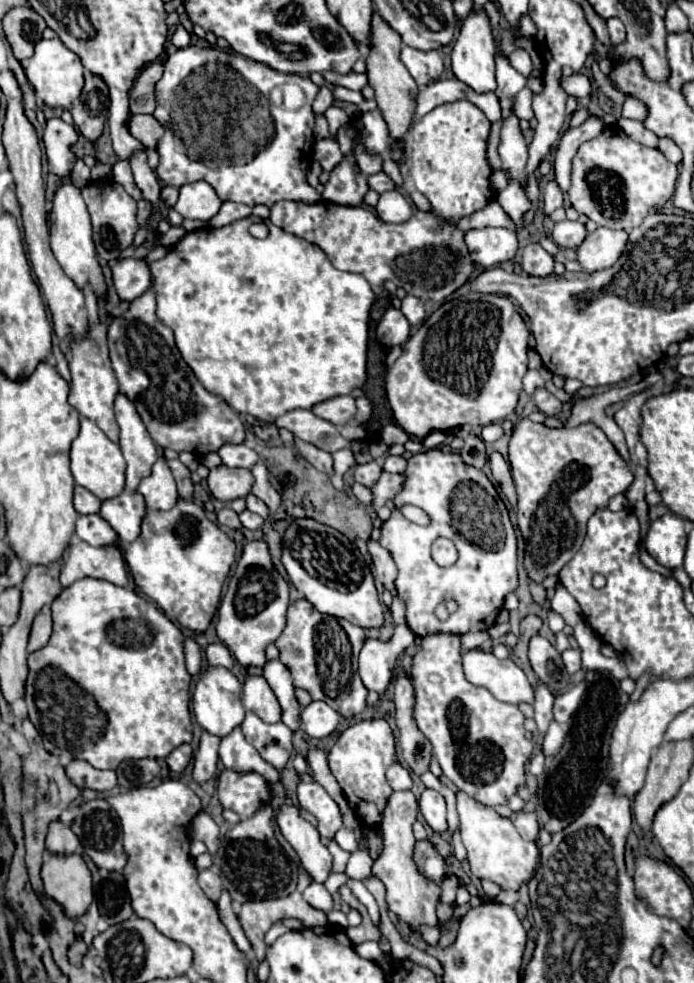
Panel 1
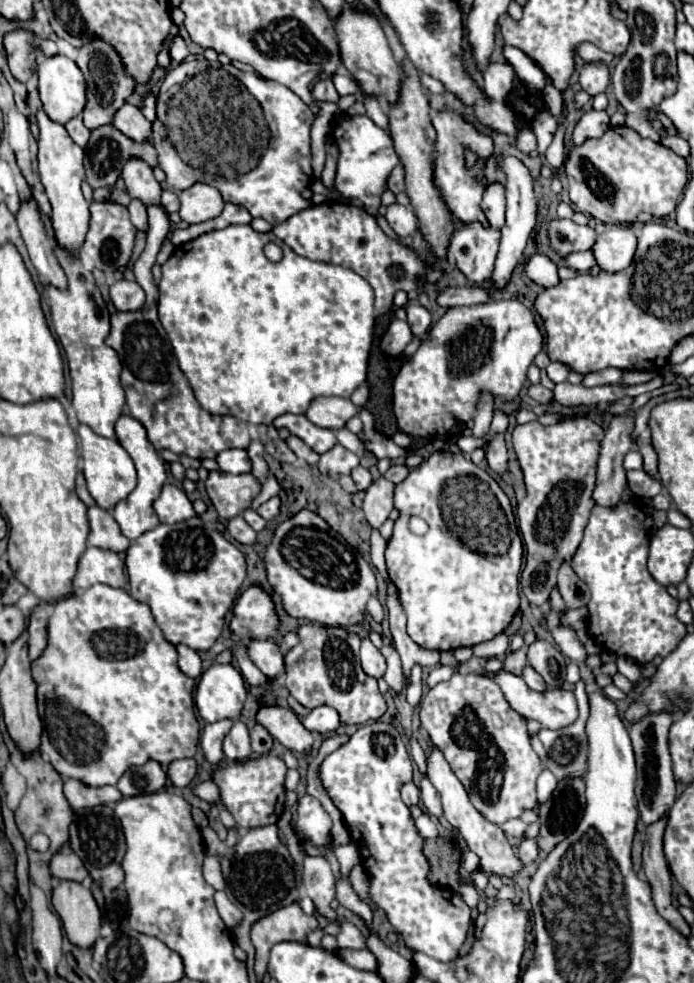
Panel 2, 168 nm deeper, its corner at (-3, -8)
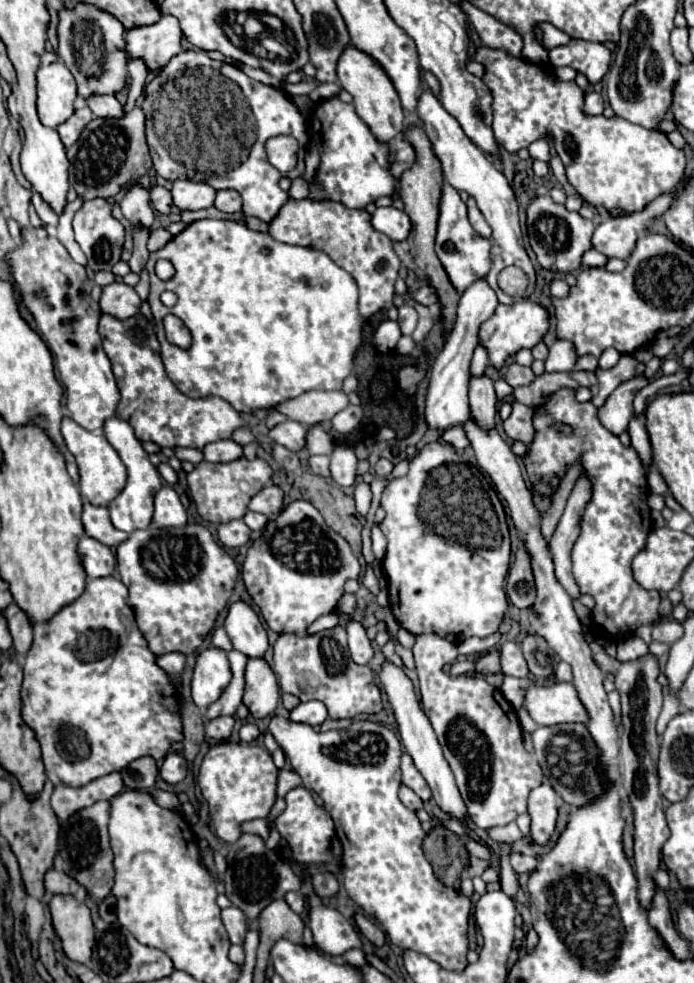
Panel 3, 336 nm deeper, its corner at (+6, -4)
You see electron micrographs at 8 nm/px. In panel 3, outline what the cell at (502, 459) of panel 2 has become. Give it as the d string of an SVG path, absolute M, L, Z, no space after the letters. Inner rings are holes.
M488 377L470 379L470 415L484 431L492 431L496 427L496 395L494 383Z

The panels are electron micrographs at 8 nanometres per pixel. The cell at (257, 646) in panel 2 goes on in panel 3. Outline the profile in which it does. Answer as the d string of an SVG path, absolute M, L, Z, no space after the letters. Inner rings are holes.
M242 601L232 603L228 609L224 629L234 649L244 653L246 657L264 657L268 649L268 637L258 615L252 611L250 605Z

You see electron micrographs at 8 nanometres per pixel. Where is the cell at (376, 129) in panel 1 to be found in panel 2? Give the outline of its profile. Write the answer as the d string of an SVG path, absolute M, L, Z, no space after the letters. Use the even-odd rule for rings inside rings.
M367 115L339 117L331 129L333 143L341 143L341 159L337 159L335 188L345 199L357 199L369 215L377 215L381 205L381 195L387 189L387 177L399 163L393 147L393 139L387 131L379 129Z

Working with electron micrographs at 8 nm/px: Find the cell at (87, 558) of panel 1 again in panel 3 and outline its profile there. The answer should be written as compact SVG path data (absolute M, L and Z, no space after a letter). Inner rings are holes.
M82 537L78 543L78 555L82 559L82 567L88 575L88 579L94 577L108 577L114 573L116 567L116 557L112 555L112 551L98 543L92 537Z

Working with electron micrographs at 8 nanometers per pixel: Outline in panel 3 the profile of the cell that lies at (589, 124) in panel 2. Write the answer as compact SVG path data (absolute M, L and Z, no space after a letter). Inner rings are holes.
M588 93L584 99L584 113L586 115L602 115L604 101L600 93Z

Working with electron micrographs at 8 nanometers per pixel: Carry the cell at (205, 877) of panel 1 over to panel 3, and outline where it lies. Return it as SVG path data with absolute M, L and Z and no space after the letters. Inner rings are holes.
M238 907L222 909L222 923L224 923L226 931L228 931L230 941L242 945L244 943L244 935L246 935L246 919L244 919L244 913Z

